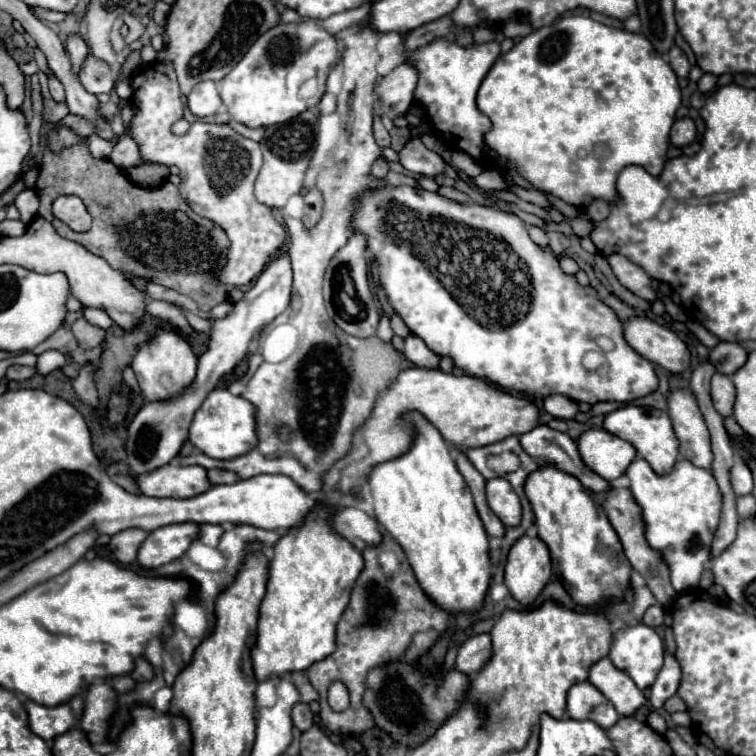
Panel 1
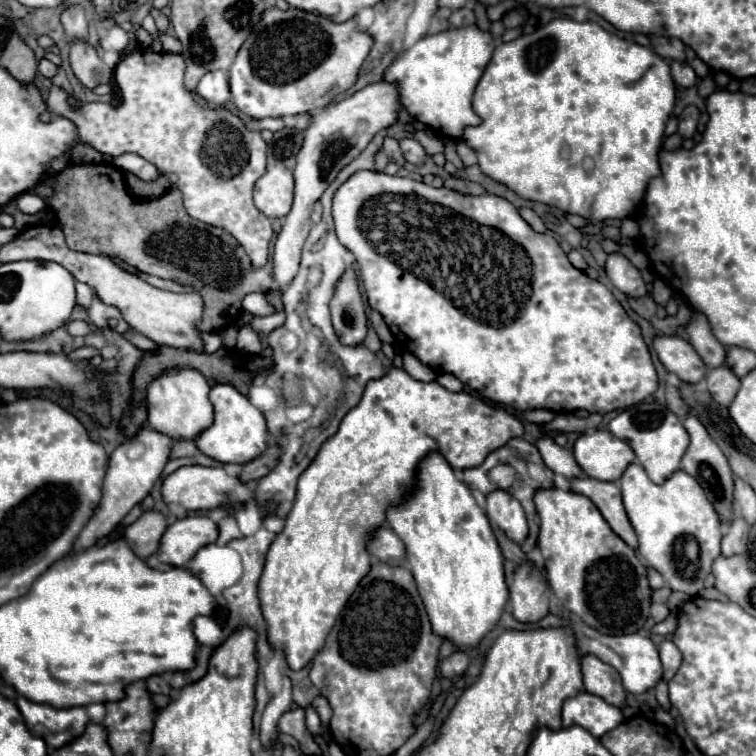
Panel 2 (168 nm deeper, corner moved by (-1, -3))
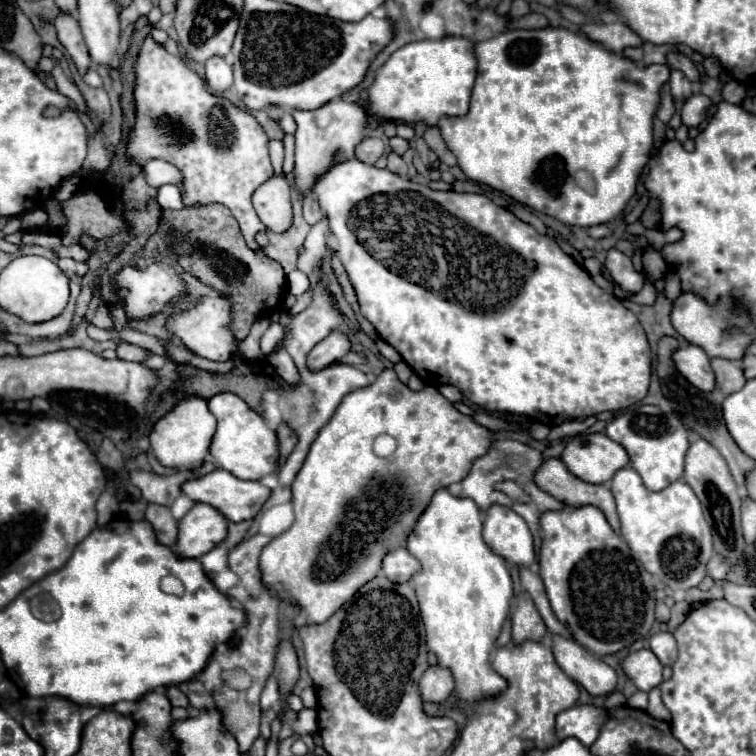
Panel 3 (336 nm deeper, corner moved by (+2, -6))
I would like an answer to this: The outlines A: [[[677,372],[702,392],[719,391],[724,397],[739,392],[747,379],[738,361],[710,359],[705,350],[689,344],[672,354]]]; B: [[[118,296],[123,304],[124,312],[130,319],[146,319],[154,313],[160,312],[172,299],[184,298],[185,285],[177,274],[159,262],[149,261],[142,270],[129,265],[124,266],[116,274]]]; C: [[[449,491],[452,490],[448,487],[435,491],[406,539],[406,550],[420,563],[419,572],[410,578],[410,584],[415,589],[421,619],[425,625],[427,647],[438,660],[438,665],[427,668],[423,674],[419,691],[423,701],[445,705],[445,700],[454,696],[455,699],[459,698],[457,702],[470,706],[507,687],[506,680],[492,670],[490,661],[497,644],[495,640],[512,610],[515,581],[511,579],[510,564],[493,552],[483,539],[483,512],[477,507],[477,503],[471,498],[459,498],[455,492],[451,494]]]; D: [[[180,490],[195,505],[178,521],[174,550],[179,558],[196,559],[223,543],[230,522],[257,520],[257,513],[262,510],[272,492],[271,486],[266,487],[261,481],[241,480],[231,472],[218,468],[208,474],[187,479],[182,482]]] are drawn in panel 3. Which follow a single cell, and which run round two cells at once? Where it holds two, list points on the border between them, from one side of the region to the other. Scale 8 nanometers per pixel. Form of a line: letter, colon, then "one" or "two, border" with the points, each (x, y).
A: two, border (710, 359), (709, 363), (714, 375), (716, 390)
B: one
C: two, border (438, 665), (446, 666), (454, 677), (454, 696)
D: two, border (195, 503), (200, 501), (212, 505), (230, 521)

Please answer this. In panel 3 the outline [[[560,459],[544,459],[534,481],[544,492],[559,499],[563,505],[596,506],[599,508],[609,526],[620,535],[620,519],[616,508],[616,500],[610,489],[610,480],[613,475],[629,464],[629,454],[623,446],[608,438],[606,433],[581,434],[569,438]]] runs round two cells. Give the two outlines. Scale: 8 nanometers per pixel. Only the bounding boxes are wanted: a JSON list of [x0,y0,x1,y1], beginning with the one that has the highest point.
[[560,432,630,484],[534,458,620,535]]

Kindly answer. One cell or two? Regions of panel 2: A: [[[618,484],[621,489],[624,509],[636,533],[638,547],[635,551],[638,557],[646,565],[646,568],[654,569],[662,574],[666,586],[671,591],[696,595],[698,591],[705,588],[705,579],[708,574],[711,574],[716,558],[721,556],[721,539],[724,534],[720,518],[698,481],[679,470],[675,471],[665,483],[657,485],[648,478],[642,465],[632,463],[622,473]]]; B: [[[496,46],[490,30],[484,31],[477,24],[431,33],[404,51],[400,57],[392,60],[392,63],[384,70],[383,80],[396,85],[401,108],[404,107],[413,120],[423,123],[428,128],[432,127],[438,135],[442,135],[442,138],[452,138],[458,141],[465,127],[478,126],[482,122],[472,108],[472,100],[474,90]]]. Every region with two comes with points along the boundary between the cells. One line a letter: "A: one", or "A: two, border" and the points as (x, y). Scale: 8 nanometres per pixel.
A: one
B: one

